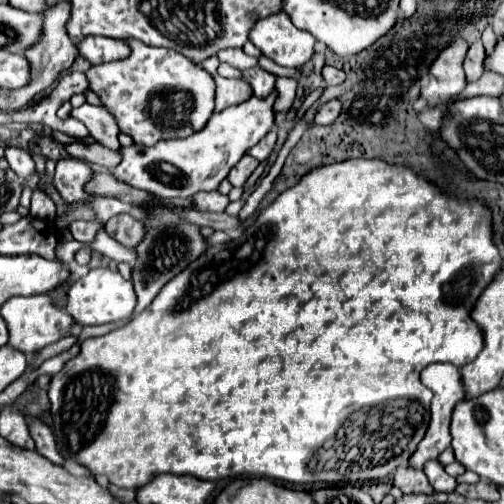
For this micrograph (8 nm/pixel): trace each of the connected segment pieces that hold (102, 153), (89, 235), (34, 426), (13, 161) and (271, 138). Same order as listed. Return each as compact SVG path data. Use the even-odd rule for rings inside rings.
M72 142L72 144L66 144L66 152L72 158L78 158L78 160L84 160L84 162L90 162L90 164L100 164L100 166L106 166L108 170L112 170L120 162L118 152L108 150L104 146L98 146L98 144Z
M78 220L78 222L72 222L68 226L68 230L72 232L74 240L78 240L82 244L88 244L88 242L94 240L94 234L98 232L98 224L96 222L82 222L82 220Z
M28 418L28 428L30 428L30 434L32 434L34 442L36 442L36 452L42 454L44 458L48 458L50 462L64 464L64 458L58 454L52 430L38 418Z
M8 146L6 148L6 160L8 160L10 168L16 172L16 176L20 178L22 184L26 184L34 176L34 172L36 172L32 156L28 152L16 148L16 146Z
M270 132L266 138L262 138L256 146L252 146L250 150L246 150L246 154L250 154L250 156L254 156L256 160L266 160L268 156L270 156L270 152L274 150L274 146L276 146L276 132Z

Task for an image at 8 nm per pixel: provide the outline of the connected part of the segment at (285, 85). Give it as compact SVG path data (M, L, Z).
M278 78L276 80L276 90L278 90L278 106L276 106L276 114L278 112L286 112L296 96L296 80L292 78Z

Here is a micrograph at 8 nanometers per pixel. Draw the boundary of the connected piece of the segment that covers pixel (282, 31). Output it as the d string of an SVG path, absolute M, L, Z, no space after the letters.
M278 12L258 20L250 30L252 44L270 60L286 68L304 66L314 54L314 36L292 24L290 16Z

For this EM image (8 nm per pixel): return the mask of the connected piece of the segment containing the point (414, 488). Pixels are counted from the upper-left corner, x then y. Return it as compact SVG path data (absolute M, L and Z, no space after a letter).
M400 466L394 474L394 484L404 492L404 494L432 494L430 482L426 482L426 476L422 470L416 470L412 466Z

